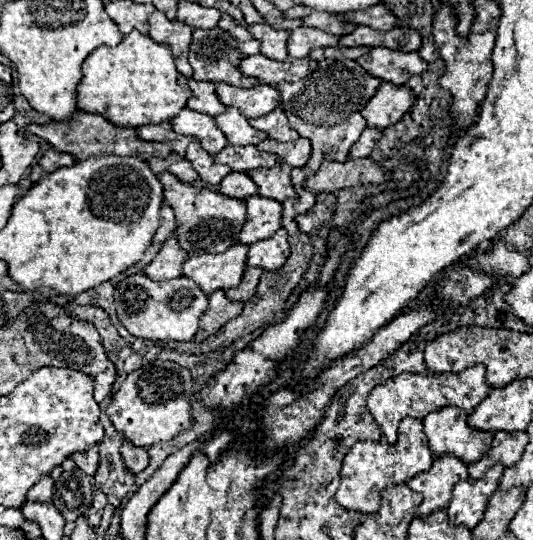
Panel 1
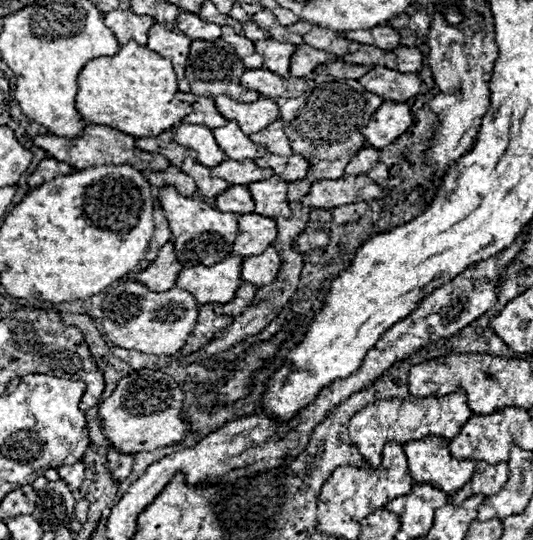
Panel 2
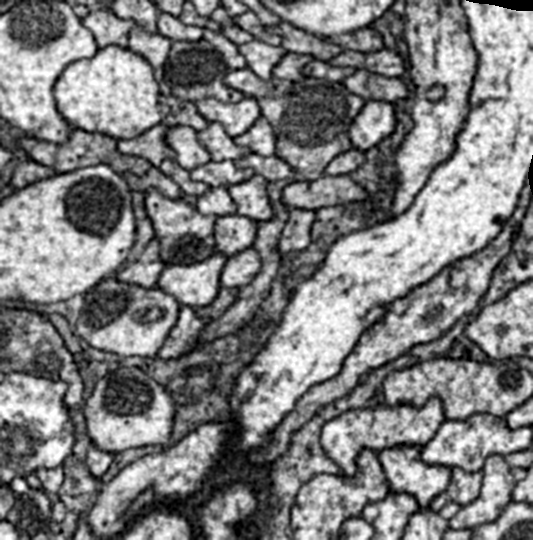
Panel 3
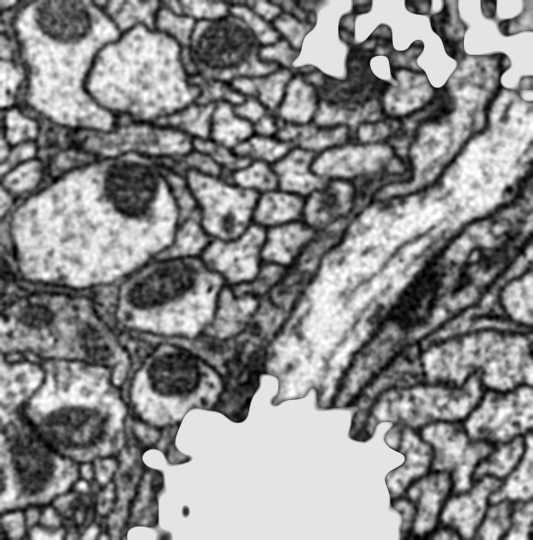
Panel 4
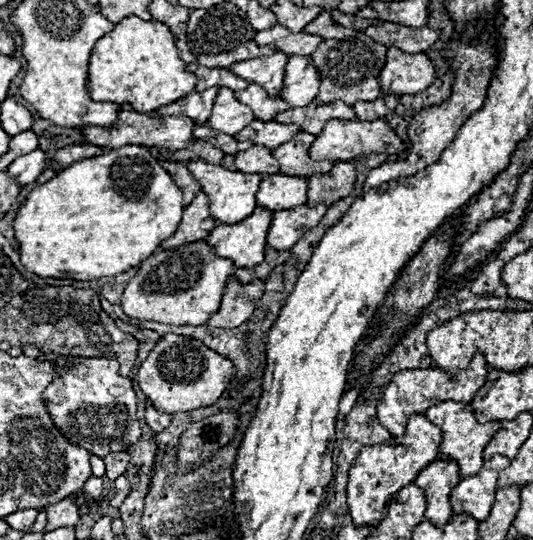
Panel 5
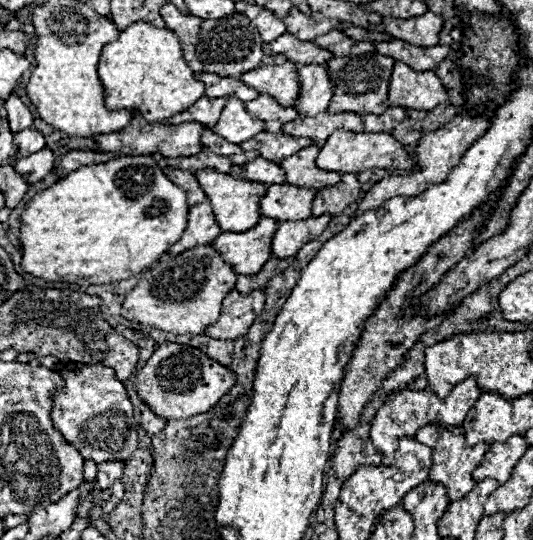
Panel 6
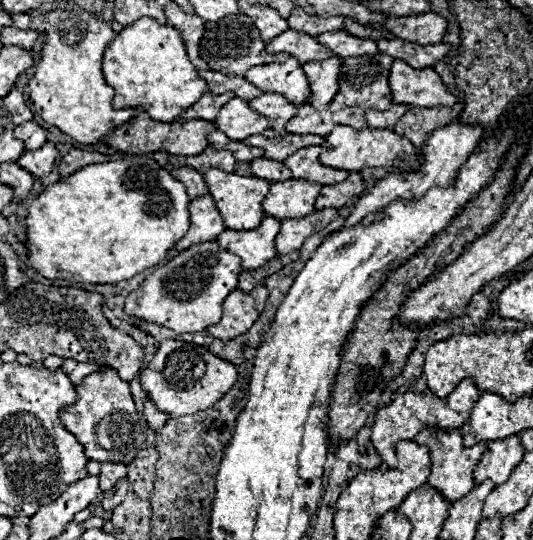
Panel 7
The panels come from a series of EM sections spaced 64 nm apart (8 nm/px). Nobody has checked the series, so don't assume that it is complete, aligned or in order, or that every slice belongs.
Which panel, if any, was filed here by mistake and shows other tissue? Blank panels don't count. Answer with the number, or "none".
none

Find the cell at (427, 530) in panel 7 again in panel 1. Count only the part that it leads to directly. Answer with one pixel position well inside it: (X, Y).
(437, 486)

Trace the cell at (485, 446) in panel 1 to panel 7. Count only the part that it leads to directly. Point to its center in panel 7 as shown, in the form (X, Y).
(452, 465)

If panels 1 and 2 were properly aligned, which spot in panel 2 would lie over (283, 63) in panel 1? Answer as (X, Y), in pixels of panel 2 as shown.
(279, 81)

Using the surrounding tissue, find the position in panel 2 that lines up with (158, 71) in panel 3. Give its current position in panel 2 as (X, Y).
(180, 68)

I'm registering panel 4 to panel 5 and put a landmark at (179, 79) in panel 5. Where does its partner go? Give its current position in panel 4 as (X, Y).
(184, 89)

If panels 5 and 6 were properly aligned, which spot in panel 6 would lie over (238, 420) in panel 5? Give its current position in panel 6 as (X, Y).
(230, 432)

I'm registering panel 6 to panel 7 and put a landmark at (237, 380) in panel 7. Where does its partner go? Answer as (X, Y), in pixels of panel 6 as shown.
(237, 380)

